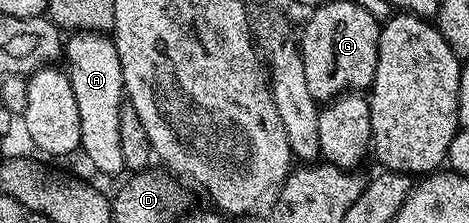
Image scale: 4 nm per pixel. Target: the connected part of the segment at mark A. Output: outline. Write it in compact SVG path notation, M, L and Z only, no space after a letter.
M81 31L67 36L63 58L68 59L68 80L78 101L78 121L82 121L80 151L88 163L104 175L125 174L122 153L126 144L119 128L120 111L126 104L126 85L122 81L122 61L115 43L107 34Z

